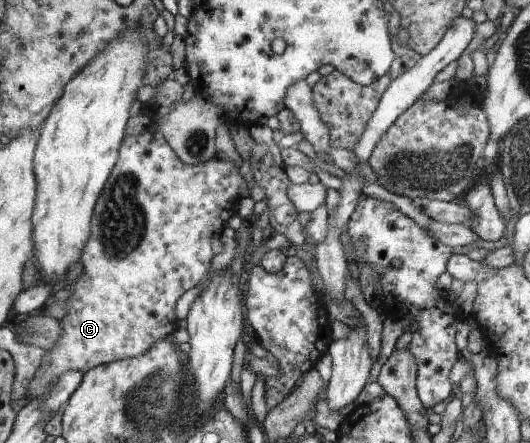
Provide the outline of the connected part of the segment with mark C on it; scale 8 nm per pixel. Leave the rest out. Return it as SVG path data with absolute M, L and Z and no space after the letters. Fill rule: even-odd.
M158 129L136 136L126 135L116 167L96 204L90 240L81 258L82 282L78 291L65 301L66 317L60 322L62 338L45 353L38 371L30 380L26 392L29 401L34 402L48 394L50 386L70 370L87 373L101 364L146 354L156 340L172 334L175 330L172 326L176 326L174 310L180 296L202 284L209 274L214 258L212 240L227 227L230 216L238 214L240 189L246 188L239 167L224 158L225 154L218 152L216 158L193 168L178 156ZM158 326L166 328L166 332L156 332Z

